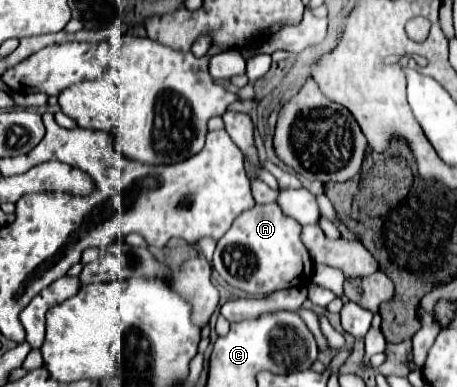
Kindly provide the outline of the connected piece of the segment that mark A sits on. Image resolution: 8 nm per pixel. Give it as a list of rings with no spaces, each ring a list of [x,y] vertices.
[[[275,203],[255,205],[253,209],[243,211],[235,219],[231,229],[219,239],[213,255],[213,269],[223,277],[227,285],[251,297],[255,295],[265,297],[281,289],[307,285],[311,281],[313,261],[309,251],[301,243],[299,235],[301,235],[301,225],[295,219],[285,217]]]

